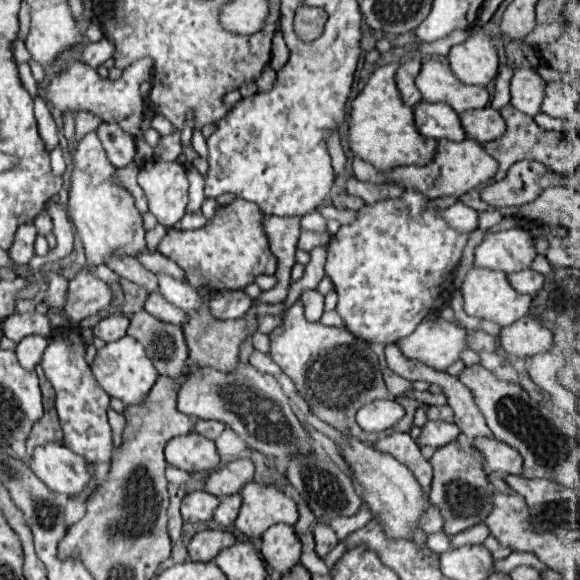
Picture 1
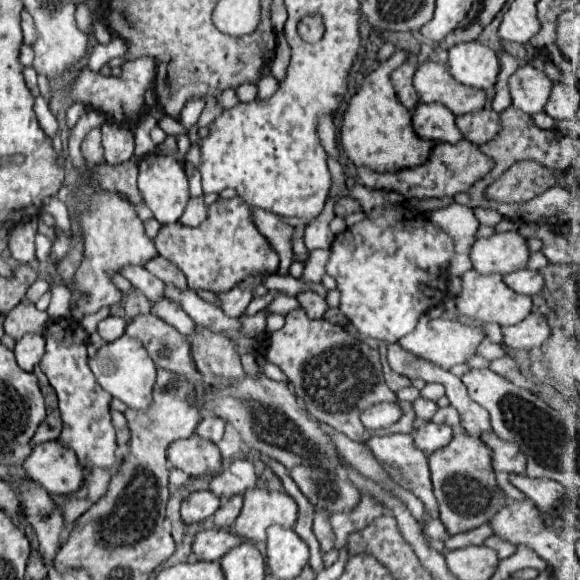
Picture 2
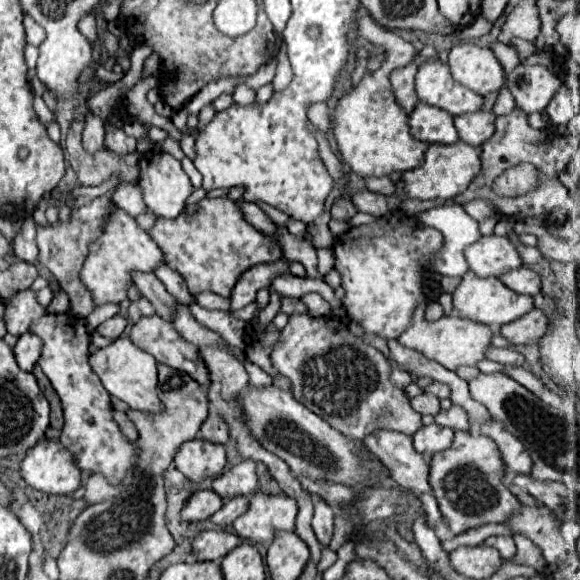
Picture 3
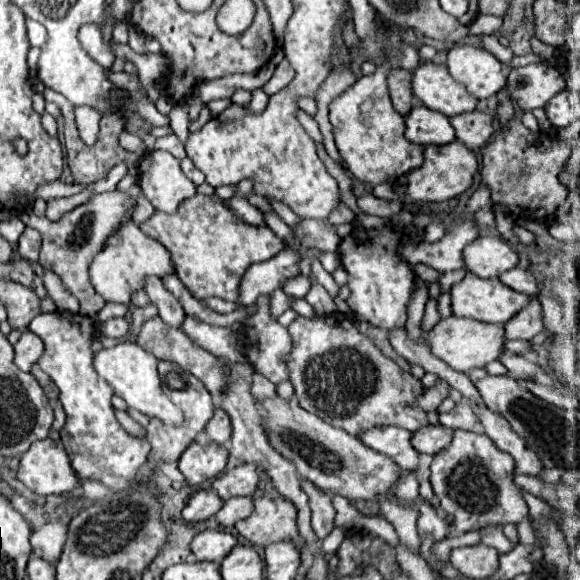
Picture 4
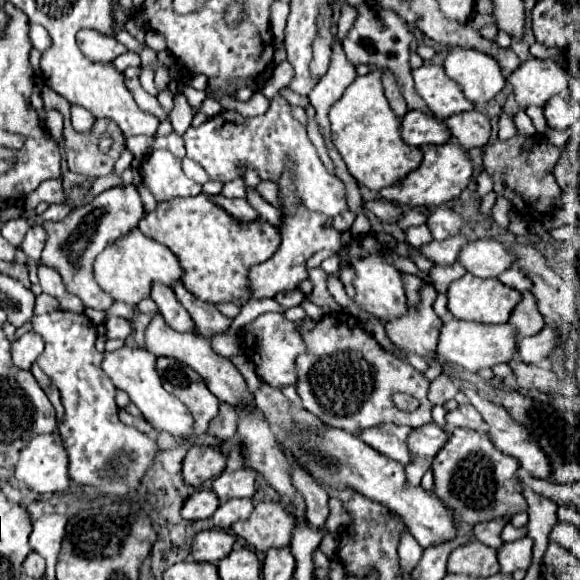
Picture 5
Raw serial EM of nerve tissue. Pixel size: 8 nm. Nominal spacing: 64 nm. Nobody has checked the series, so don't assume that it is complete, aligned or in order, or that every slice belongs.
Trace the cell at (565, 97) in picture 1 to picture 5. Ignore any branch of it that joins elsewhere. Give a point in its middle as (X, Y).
(561, 113)

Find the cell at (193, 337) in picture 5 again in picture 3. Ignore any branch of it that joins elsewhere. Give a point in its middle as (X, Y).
(155, 336)

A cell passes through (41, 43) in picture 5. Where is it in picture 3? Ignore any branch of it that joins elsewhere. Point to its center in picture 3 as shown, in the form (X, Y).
(36, 35)

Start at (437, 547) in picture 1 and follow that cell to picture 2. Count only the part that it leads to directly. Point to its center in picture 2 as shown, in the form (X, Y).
(435, 529)

